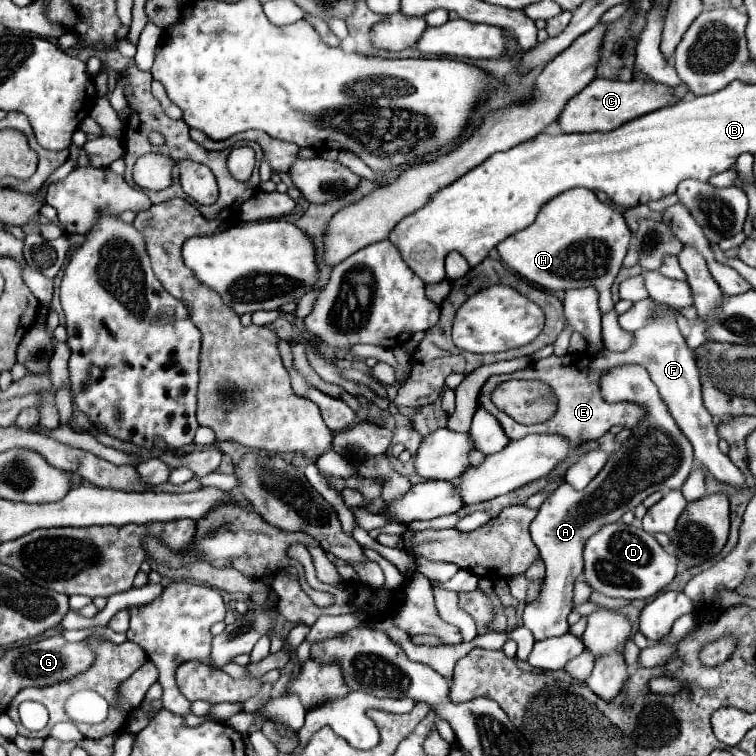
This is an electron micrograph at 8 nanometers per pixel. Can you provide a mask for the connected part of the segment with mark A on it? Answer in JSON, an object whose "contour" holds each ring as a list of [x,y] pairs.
{"contour":[[[619,365],[603,373],[599,381],[601,395],[607,403],[637,403],[645,409],[645,417],[631,429],[631,437],[611,453],[599,475],[583,489],[577,491],[569,483],[561,483],[553,495],[539,507],[531,523],[531,537],[537,545],[547,575],[535,603],[525,605],[523,625],[533,633],[535,641],[559,637],[567,633],[567,615],[573,607],[573,583],[583,571],[583,547],[587,539],[605,523],[619,521],[629,509],[635,509],[645,497],[655,491],[681,489],[683,481],[693,469],[691,443],[679,431],[667,405],[663,403],[655,383],[649,379],[647,369],[641,365]]]}

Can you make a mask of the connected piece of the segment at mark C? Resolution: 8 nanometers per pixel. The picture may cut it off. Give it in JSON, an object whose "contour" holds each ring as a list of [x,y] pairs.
{"contour":[[[593,79],[583,91],[579,91],[577,95],[573,95],[565,109],[561,111],[559,119],[557,119],[557,127],[561,129],[561,133],[591,133],[591,131],[613,131],[619,125],[651,113],[655,109],[673,105],[677,99],[685,97],[687,93],[687,85],[679,85],[679,87],[667,87],[661,83],[639,83],[639,81],[607,81],[607,79]]]}

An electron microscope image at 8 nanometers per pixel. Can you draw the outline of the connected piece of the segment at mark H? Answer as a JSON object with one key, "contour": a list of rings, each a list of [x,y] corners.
{"contour":[[[569,189],[559,193],[557,197],[553,197],[551,201],[547,201],[537,219],[523,231],[517,231],[513,235],[509,235],[505,241],[501,241],[497,245],[497,251],[501,255],[501,261],[515,271],[519,277],[527,279],[529,283],[539,285],[541,289],[547,291],[569,291],[569,289],[577,289],[577,287],[595,287],[599,291],[599,309],[601,313],[607,313],[613,309],[613,301],[611,301],[611,285],[613,279],[617,277],[619,269],[621,269],[621,261],[627,253],[629,247],[629,239],[631,239],[631,231],[625,225],[625,219],[619,211],[615,211],[613,207],[609,207],[607,203],[601,203],[593,191],[589,189]]]}

